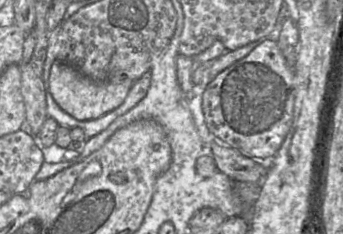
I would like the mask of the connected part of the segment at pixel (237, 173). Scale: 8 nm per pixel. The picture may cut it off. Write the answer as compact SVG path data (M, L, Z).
M195 84L188 96L189 108L202 142L215 160L218 171L226 174L234 182L248 182L262 185L265 182L270 161L258 161L228 146L213 135L204 119L202 95L206 86Z

